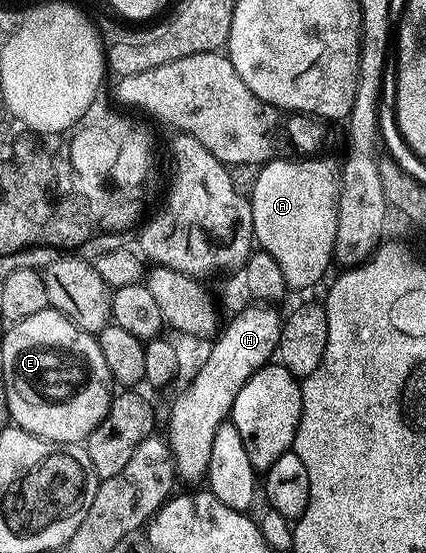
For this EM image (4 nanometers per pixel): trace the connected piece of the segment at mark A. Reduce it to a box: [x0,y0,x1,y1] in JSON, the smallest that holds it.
[251,157,339,288]

